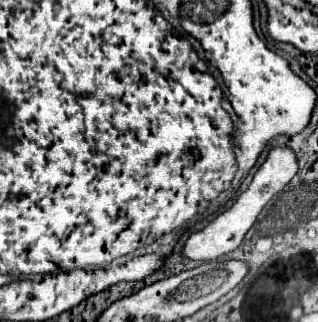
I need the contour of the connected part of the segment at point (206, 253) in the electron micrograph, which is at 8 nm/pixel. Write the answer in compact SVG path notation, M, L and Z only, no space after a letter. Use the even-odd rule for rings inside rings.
M281 146L273 148L273 150L269 152L265 164L257 170L257 174L255 174L251 186L237 198L237 202L235 202L229 210L225 210L221 216L217 216L211 224L207 224L201 232L189 236L189 240L187 240L187 244L185 244L185 250L183 250L183 256L191 258L191 260L201 260L201 262L205 260L205 262L207 262L207 260L217 260L217 258L221 258L221 256L233 252L233 250L241 244L243 236L245 236L247 230L253 226L253 222L257 220L257 216L261 214L263 206L265 206L277 192L281 192L281 190L287 186L287 182L295 176L295 172L297 172L297 158L295 158L293 150L287 148L287 146L283 146L283 148L281 148Z

